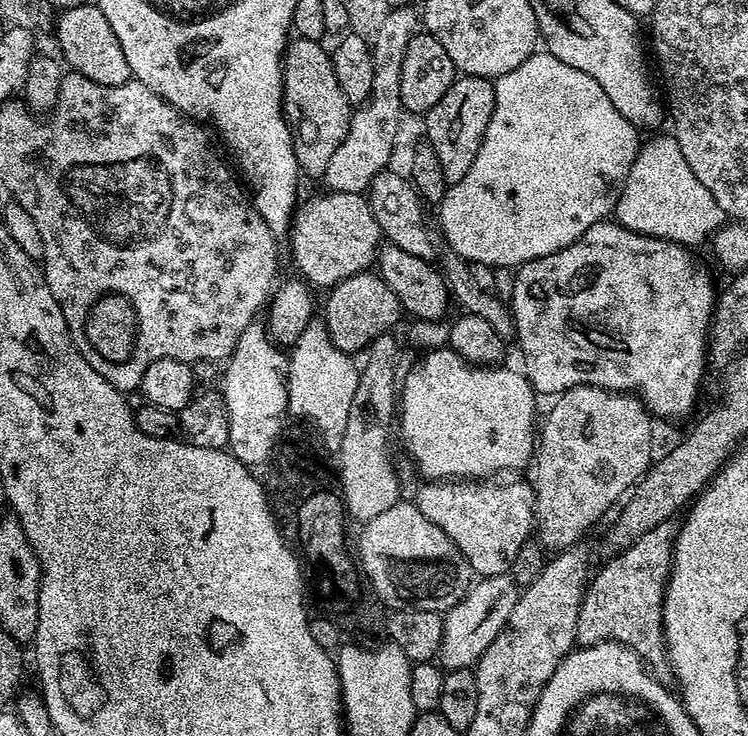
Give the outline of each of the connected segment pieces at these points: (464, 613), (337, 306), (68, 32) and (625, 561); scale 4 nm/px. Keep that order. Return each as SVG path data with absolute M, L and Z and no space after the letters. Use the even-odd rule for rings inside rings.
M508 574L487 576L477 579L469 589L467 596L443 615L443 642L438 653L441 665L454 669L472 668L481 654L490 646L490 642L504 628L510 612L517 604L520 590L515 579Z
M375 271L359 272L335 284L327 293L322 319L328 327L328 336L338 350L349 354L363 353L373 340L391 333L402 317L400 300L390 286Z
M86 2L82 6L63 9L56 21L55 36L63 63L80 76L102 86L122 86L133 79L130 62L126 62L126 54L122 54L122 46L118 46L118 38L114 38L114 30L110 30L106 14L102 14L95 3Z
M665 522L654 531L642 534L634 546L625 552L611 557L600 573L591 577L587 590L584 591L584 601L578 610L578 630L576 644L587 646L600 644L604 640L615 640L618 644L626 644L635 649L642 658L656 656L665 651L664 647L664 589L668 582L668 574L672 570L672 550L676 542L678 528L675 523Z

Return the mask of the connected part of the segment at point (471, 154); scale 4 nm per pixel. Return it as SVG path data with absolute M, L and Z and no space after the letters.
M461 75L423 117L424 128L428 131L426 142L434 146L434 151L438 153L442 174L446 174L449 185L466 178L466 170L474 166L474 158L478 158L478 150L495 105L496 90L489 77Z

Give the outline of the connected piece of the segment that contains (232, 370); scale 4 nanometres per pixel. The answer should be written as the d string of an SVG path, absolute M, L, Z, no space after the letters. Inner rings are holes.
M254 322L244 333L238 338L236 347L233 348L231 356L227 357L226 365L228 369L224 372L224 388L222 387L222 395L225 401L233 402L236 400L238 406L229 413L229 421L234 423L231 427L233 438L230 442L230 451L249 466L255 466L262 462L263 459L271 457L276 448L278 441L272 436L258 436L260 434L260 426L266 426L266 420L272 416L272 412L278 410L287 411L288 406L288 385L286 383L286 356L280 352L276 341L269 335L269 329L263 323Z

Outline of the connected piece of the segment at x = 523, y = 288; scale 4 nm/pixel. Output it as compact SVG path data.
M609 218L606 220L600 220L594 226L590 226L590 230L586 230L586 234L582 234L575 240L570 246L565 248L559 248L554 254L546 254L542 258L537 260L531 260L525 264L520 265L515 269L514 292L510 301L510 309L513 316L516 319L516 338L518 343L520 342L520 352L524 355L524 365L522 365L522 371L525 376L528 377L528 381L531 382L533 388L537 393L544 394L544 392L552 392L551 394L559 394L564 392L568 388L577 388L583 384L593 384L596 388L609 388L612 392L627 392L634 396L639 396L640 400L644 403L645 408L653 417L659 418L659 416L665 416L668 420L680 420L683 416L688 416L692 412L692 407L696 404L696 399L700 396L700 383L704 380L704 364L709 363L708 358L708 329L712 327L712 313L716 307L716 297L718 295L718 288L712 285L712 276L691 256L689 249L683 244L675 244L673 240L663 240L657 236L647 236L641 232L635 232L634 230L627 228L620 224L615 219Z

